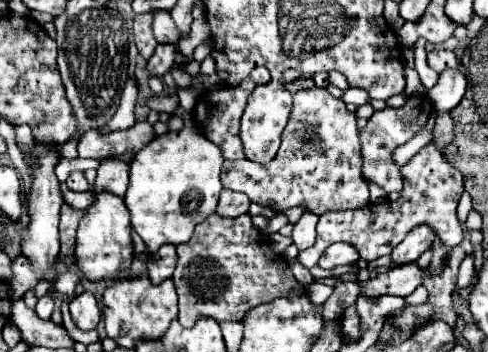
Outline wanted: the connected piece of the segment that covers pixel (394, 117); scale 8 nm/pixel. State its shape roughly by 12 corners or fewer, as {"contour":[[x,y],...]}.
{"contour":[[426,94],[376,110],[360,130],[362,174],[386,192],[404,182],[392,152],[426,128]]}

